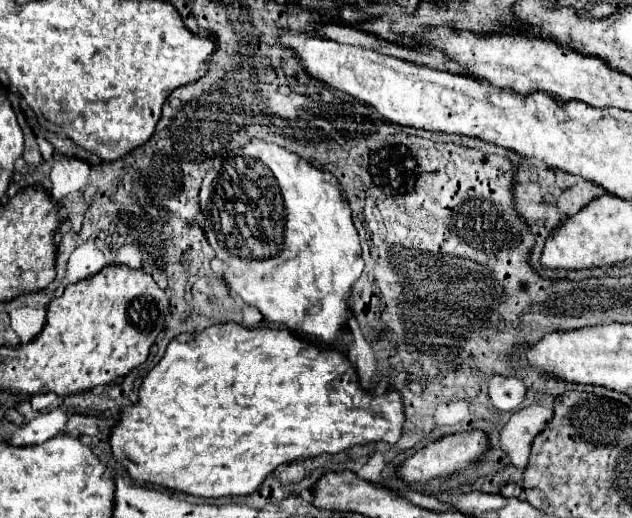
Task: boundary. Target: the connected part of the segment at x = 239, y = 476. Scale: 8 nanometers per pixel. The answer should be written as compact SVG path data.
M221 323L201 333L181 333L169 343L163 359L143 377L143 383L139 387L139 401L133 403L131 407L121 407L119 421L113 425L111 435L109 435L109 445L111 445L115 461L119 461L121 467L127 471L127 475L139 485L143 483L149 483L155 487L161 485L171 491L205 497L205 499L251 495L281 463L291 463L297 457L315 457L319 453L339 453L359 443L369 443L369 441L395 443L399 439L401 427L405 421L399 393L389 391L385 395L371 395L359 387L359 381L355 385L355 381L357 381L355 367L349 363L349 359L343 353L333 351L333 349L317 349L297 339L287 329L247 329L237 323Z

